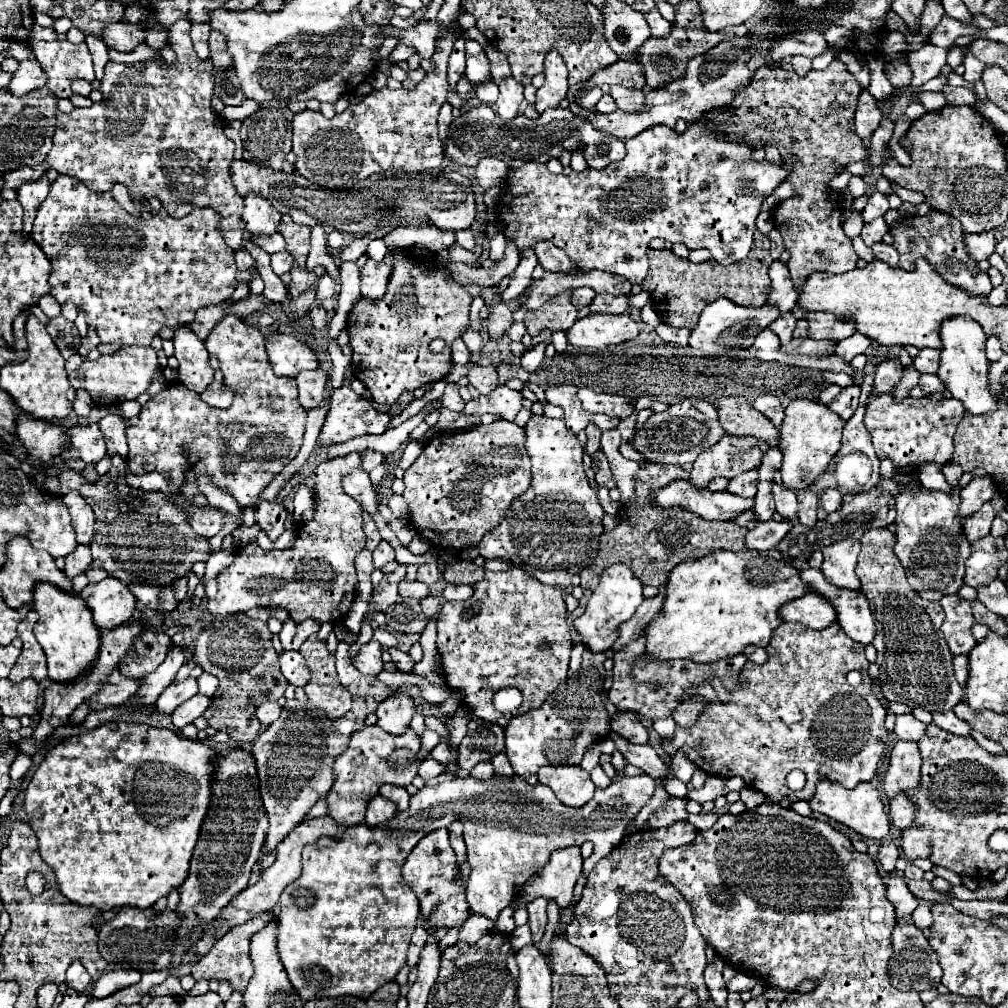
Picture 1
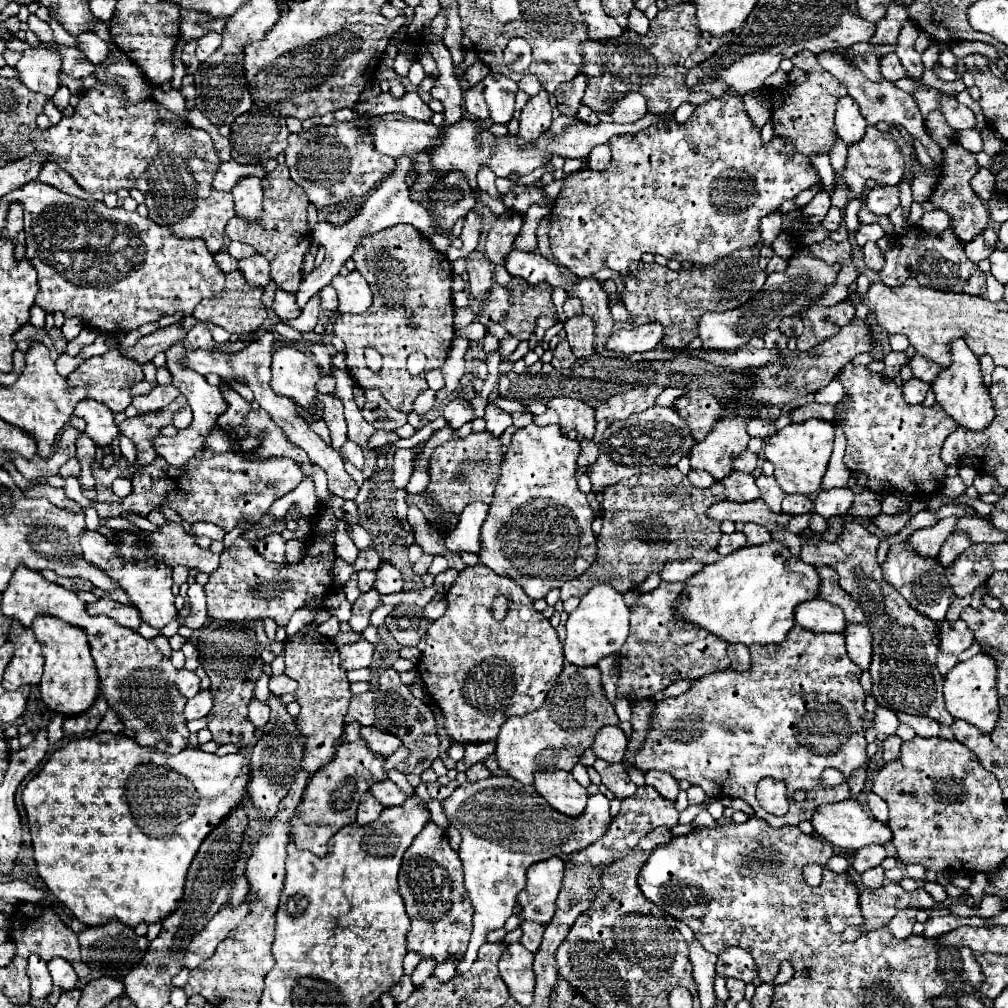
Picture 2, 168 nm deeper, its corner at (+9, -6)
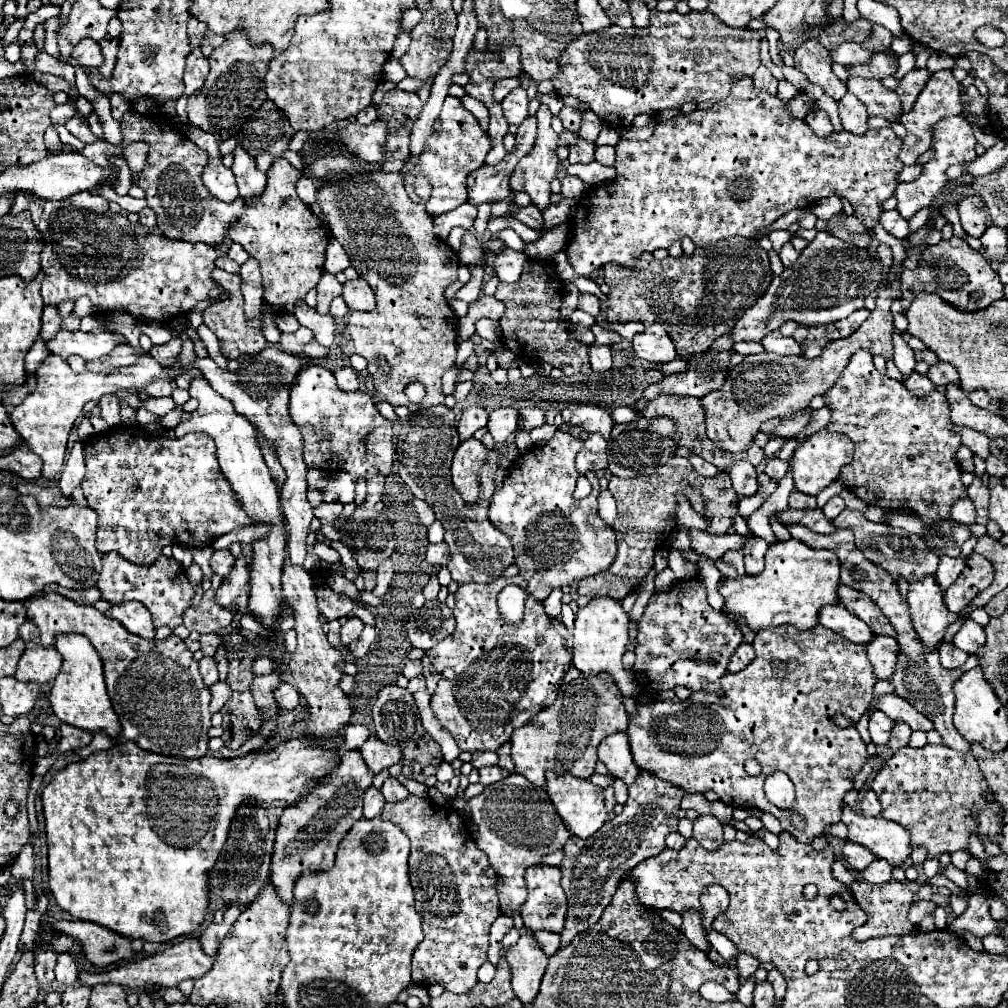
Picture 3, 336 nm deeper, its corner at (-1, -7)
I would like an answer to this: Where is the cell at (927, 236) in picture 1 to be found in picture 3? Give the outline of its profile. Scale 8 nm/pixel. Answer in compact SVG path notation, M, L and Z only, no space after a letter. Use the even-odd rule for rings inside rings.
M952 237L950 241L940 241L938 245L928 245L920 265L912 271L904 271L902 275L902 303L908 307L920 291L936 293L942 301L952 303L952 307L960 311L980 311L992 305L994 301L1004 299L1004 283L998 279L998 273L990 267L990 263L974 251L966 241Z

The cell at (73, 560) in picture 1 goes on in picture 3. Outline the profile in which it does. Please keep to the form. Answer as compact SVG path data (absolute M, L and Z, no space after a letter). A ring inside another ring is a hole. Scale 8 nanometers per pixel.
M58 587L56 593L62 595L62 597L70 597L72 601L76 601L80 605L94 605L100 599L100 589L96 589L96 587L80 589L80 591L78 589L62 589L62 587Z

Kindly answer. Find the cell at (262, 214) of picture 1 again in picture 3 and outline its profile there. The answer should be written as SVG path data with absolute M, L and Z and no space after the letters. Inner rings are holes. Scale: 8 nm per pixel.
M240 145L234 147L232 155L234 155L232 173L236 177L236 185L240 189L240 197L242 199L250 199L250 197L260 195L264 191L264 187L266 187L266 173L256 169L254 157L250 157Z

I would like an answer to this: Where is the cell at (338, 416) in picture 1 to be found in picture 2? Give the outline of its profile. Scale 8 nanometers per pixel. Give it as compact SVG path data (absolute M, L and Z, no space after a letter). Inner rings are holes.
M196 452L196 456L184 468L170 468L162 456L158 456L150 466L138 466L138 474L132 478L132 492L126 498L118 498L112 492L114 476L128 476L128 462L122 458L110 470L104 470L96 462L92 464L92 476L96 478L96 500L94 508L100 518L120 516L122 512L134 512L146 516L156 506L174 508L186 522L212 522L226 532L230 532L238 520L260 522L260 518L270 510L272 502L294 490L302 478L302 466L294 464L290 458L270 458L248 462L242 454L208 454Z

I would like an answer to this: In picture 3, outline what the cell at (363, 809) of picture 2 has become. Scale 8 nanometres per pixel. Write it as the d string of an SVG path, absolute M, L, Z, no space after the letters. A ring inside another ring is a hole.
M370 787L366 791L366 795L364 795L364 817L366 819L378 817L380 811L382 811L382 807L384 807L384 803L386 803L384 795L376 787Z

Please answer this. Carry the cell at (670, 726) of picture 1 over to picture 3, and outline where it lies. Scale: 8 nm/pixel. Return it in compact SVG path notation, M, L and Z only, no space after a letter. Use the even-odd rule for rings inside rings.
M596 597L586 607L582 607L576 615L574 623L574 645L572 645L572 663L578 671L586 675L610 673L622 695L636 697L639 684L631 672L622 667L622 655L626 653L628 643L628 615L624 613L620 601L610 597Z

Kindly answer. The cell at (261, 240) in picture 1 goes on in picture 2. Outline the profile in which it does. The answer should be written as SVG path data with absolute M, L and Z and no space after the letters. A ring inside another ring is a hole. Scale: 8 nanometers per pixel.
M232 242L228 246L228 252L234 256L234 258L250 258L250 256L256 256L258 252L254 252L254 248L250 244L242 244L242 242Z

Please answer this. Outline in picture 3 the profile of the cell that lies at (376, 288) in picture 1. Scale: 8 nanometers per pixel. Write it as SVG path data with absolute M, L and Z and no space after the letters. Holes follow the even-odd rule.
M362 277L346 281L342 297L352 311L372 311L376 307L376 297L372 293L372 287Z

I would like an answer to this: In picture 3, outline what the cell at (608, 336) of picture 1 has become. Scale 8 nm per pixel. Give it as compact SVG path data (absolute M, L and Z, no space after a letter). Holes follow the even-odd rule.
M650 325L646 333L632 339L632 349L638 357L652 365L662 365L676 359L676 347L662 325Z

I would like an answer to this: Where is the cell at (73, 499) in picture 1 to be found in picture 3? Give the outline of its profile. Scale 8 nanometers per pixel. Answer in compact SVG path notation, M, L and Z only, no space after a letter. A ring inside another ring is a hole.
M108 553L102 557L102 573L98 579L98 589L102 591L102 599L112 605L124 601L144 603L152 613L154 627L168 625L170 629L182 625L182 613L192 605L192 597L196 593L186 577L186 571L174 559L160 555L154 565L142 567L142 565L128 563L118 553Z

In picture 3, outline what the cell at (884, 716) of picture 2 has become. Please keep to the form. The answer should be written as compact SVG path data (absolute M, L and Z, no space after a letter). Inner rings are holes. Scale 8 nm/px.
M874 711L870 715L870 723L868 723L868 731L870 731L872 743L886 745L888 737L890 737L890 731L892 731L892 725L894 725L894 721L890 717L886 717L880 711Z

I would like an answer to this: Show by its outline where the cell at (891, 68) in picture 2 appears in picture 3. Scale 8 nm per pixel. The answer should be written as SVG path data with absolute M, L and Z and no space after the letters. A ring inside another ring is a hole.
M874 53L872 61L866 61L864 65L846 65L846 71L864 79L884 79L884 77L892 77L896 73L896 67L898 67L896 57Z

